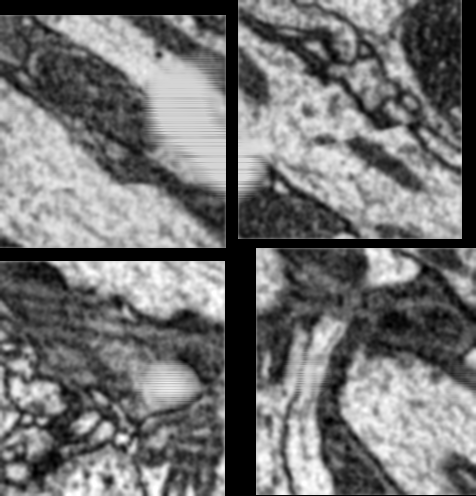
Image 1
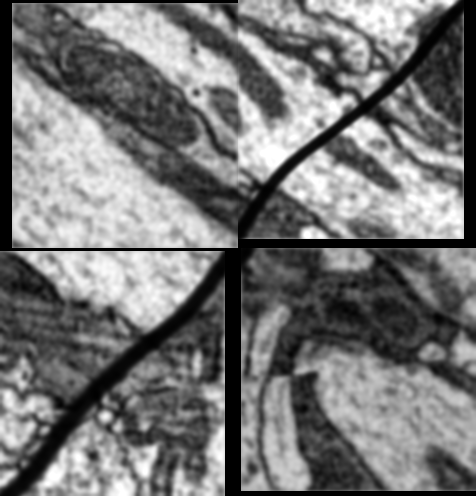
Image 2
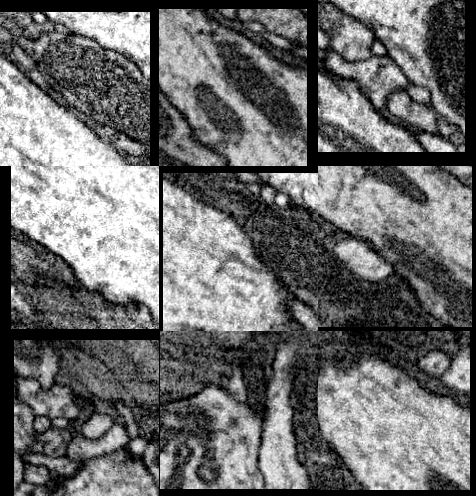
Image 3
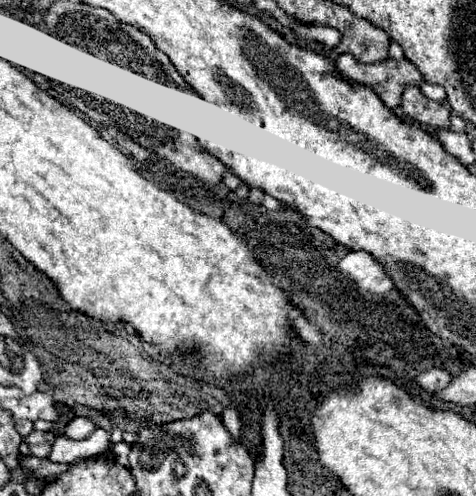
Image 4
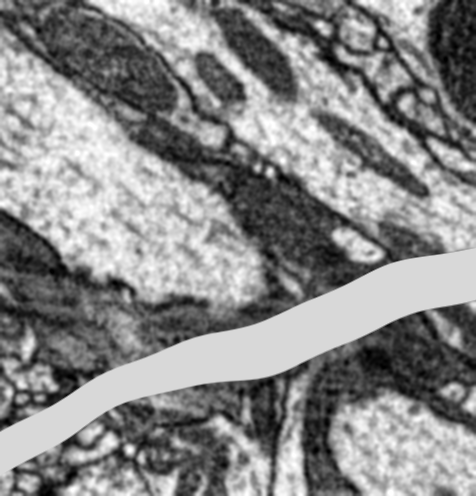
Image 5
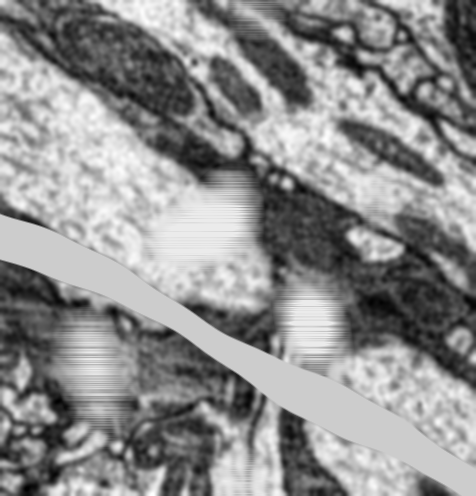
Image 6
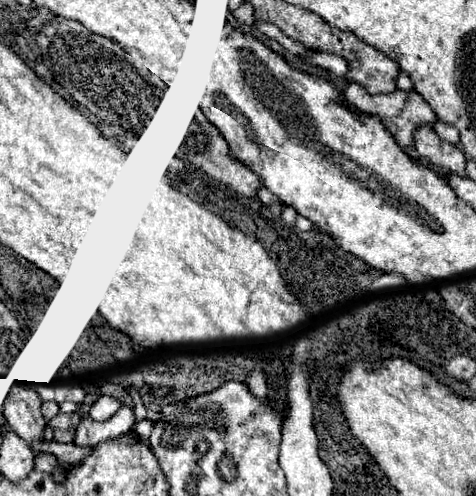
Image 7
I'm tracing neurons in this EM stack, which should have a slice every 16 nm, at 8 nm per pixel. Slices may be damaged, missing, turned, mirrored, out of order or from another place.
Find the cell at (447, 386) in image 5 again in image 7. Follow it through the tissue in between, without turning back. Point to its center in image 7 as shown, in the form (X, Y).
(463, 367)

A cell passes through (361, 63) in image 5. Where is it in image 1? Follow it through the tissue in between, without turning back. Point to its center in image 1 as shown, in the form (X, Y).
(365, 79)

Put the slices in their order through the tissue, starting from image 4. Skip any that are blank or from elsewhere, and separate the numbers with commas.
4, 7, 3, 5, 6, 2, 1

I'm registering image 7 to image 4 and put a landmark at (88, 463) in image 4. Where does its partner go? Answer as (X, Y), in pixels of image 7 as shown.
(112, 445)

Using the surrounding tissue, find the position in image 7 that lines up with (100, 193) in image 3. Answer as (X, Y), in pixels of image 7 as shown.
(86, 208)

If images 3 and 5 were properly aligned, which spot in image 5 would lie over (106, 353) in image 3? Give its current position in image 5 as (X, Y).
(87, 330)

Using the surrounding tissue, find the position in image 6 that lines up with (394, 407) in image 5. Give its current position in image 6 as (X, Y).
(397, 360)

